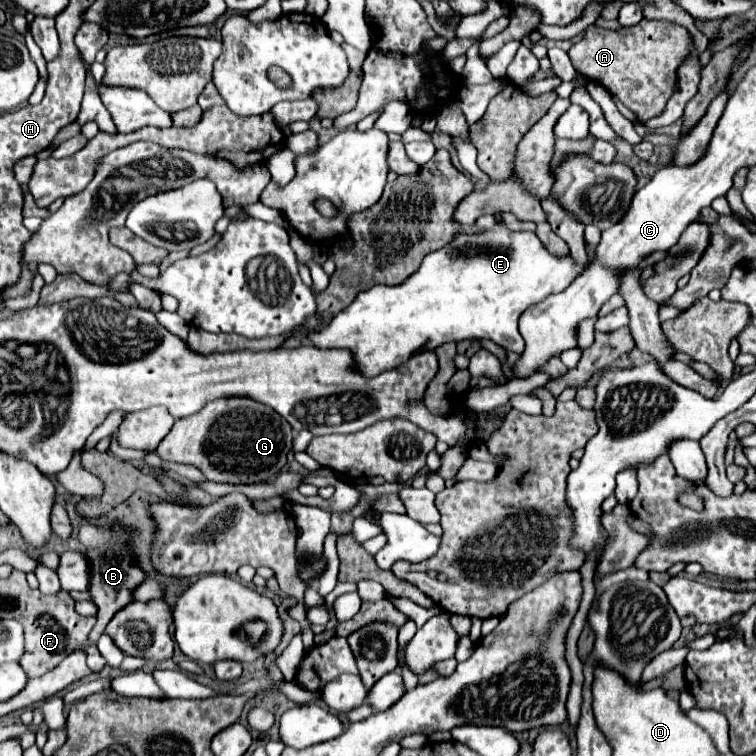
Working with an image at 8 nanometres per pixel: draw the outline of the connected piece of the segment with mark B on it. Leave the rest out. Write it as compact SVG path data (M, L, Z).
M81 519L79 521L79 539L85 545L83 553L91 559L91 569L93 569L93 577L91 577L91 601L97 603L99 611L97 611L97 623L91 631L91 641L97 641L99 635L105 631L105 625L109 623L111 615L115 615L115 611L119 611L119 607L125 607L131 601L131 589L141 583L145 579L145 575L141 573L141 569L137 565L133 565L129 551L125 549L125 541L127 535L119 529L119 527L97 527L91 521Z

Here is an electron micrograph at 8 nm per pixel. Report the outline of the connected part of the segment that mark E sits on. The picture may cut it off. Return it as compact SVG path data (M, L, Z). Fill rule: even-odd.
M495 215L495 225L481 233L457 233L453 241L445 247L431 251L421 261L421 267L405 279L401 285L373 285L361 291L351 307L339 311L331 323L327 323L319 333L309 333L311 345L319 349L347 349L355 359L355 371L365 377L375 377L387 369L395 369L407 363L419 351L435 351L439 345L449 341L465 339L491 339L507 351L521 353L525 343L517 331L517 319L529 305L545 299L551 293L563 291L583 267L575 265L571 257L553 257L539 243L539 237L531 231L511 231Z

